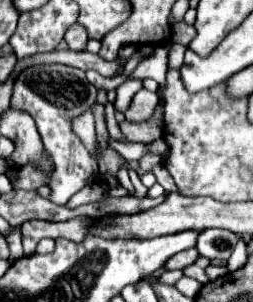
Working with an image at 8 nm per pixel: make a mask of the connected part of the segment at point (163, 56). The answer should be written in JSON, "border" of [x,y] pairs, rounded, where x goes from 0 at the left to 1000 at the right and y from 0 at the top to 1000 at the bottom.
{"border":[[[628,149],[605,189],[549,209],[514,258],[561,265],[561,242],[589,242],[589,255],[613,262],[628,278],[628,295],[640,298],[652,288],[652,242],[660,242],[660,169],[668,169],[668,149]]]}

